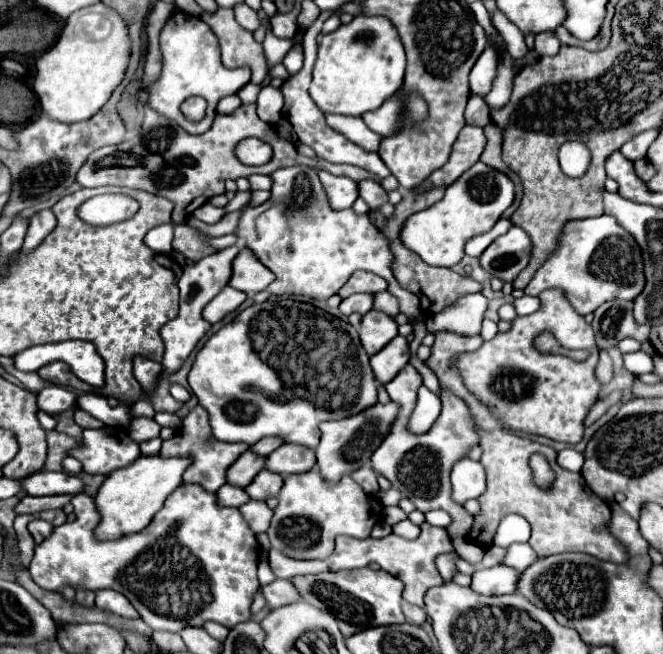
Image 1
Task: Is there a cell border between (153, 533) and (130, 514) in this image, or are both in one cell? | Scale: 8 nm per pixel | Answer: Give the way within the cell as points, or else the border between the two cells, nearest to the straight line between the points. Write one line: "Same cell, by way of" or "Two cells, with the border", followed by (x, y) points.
Two cells, with the border (102, 542), (116, 541), (124, 536), (129, 536), (145, 529), (151, 522), (151, 519), (163, 508), (165, 499), (169, 495)

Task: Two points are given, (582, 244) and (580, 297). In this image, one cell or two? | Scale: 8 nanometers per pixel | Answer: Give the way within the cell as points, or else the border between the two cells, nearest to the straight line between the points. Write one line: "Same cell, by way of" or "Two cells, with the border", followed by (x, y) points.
Same cell, by way of (578, 271)

